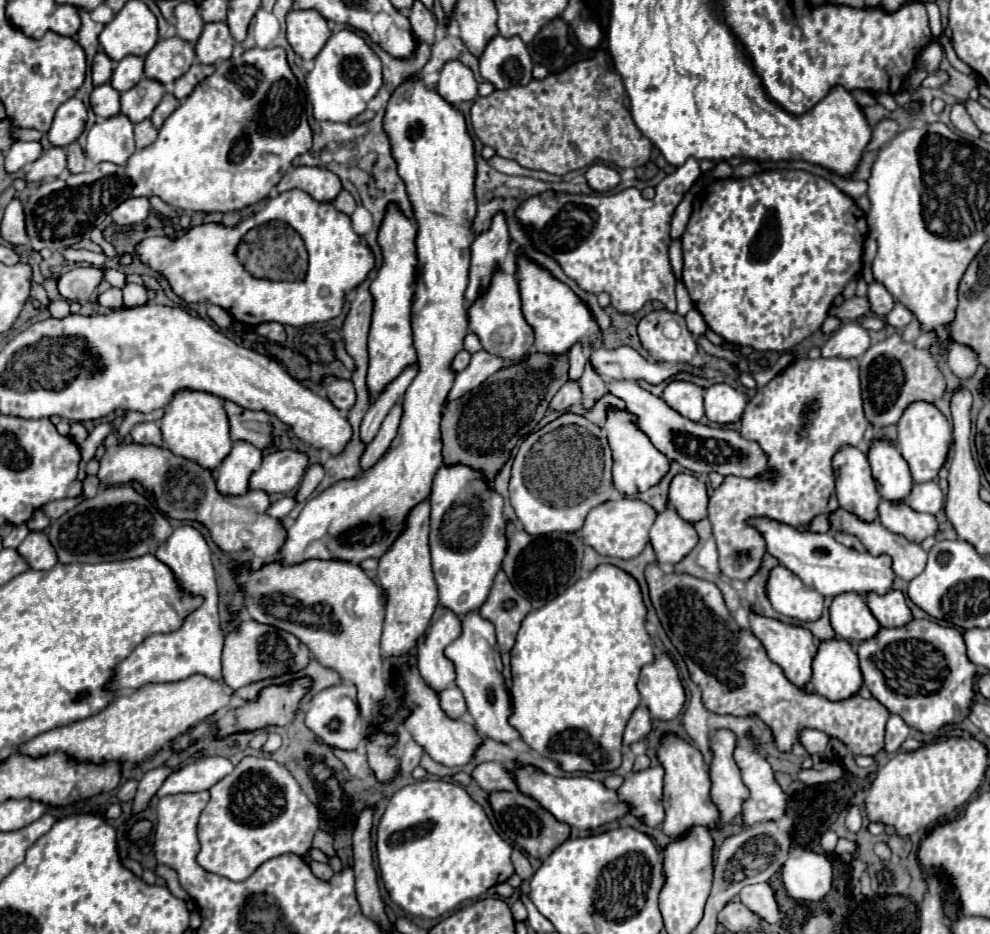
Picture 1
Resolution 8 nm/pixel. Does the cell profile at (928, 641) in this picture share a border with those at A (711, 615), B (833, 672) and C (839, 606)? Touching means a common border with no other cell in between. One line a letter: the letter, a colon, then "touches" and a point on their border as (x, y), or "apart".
A: touches (882, 704)
B: touches (859, 667)
C: touches (871, 637)

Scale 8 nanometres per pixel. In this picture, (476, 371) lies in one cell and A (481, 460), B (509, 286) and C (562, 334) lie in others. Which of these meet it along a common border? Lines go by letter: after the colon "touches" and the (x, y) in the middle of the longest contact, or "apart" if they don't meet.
A: touches (475, 387)
B: touches (493, 354)
C: apart

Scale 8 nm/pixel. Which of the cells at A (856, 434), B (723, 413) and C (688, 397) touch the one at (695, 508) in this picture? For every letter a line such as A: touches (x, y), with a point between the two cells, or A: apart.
A: touches (707, 505)
B: apart
C: apart

